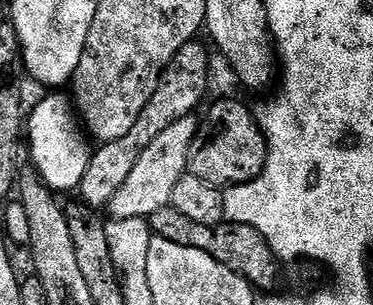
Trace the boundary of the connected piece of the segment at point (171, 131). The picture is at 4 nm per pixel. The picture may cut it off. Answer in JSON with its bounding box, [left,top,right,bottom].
[109,115,201,219]

